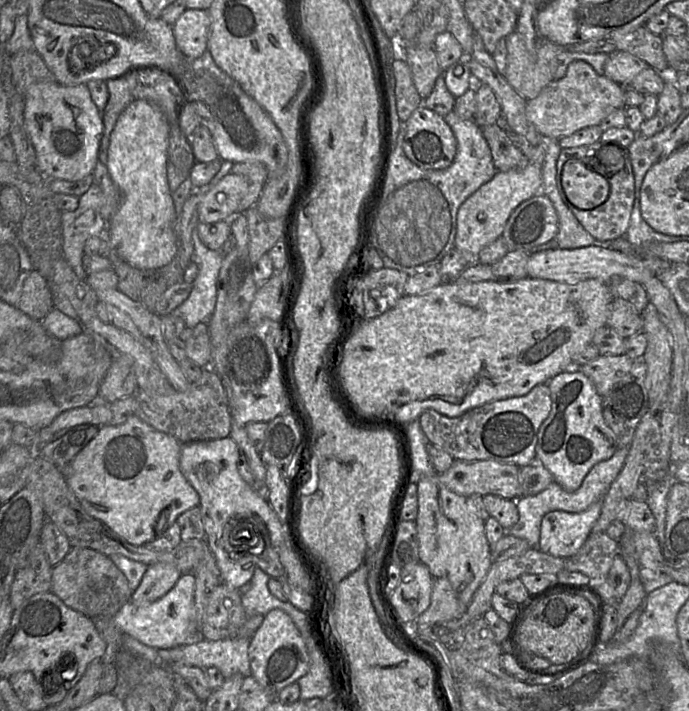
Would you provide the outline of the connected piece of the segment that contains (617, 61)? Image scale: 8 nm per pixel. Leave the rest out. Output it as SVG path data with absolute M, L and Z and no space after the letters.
M614 51L609 53L604 75L626 87L636 75L647 67L649 66L645 61L629 52Z

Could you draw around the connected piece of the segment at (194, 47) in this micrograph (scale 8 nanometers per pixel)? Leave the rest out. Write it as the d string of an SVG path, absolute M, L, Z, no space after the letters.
M187 9L172 25L176 44L185 57L196 60L208 51L211 17L208 10Z

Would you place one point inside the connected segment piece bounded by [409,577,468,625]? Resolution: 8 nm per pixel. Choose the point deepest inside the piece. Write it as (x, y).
(445, 605)

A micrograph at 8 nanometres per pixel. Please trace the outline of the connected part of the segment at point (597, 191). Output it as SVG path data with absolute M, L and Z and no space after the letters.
M577 159L567 161L561 174L562 191L577 208L588 210L601 205L609 196L608 180Z

